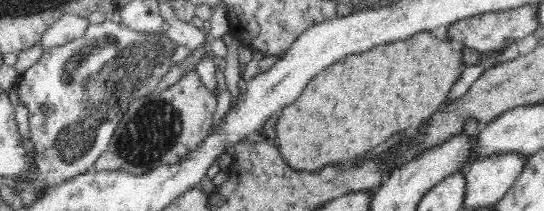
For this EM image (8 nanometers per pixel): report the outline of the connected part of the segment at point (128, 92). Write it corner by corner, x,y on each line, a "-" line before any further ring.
105,20
103,23
89,24
86,27
84,35
80,39
74,39
68,44
62,44
60,47
50,47
48,51
43,51
40,61
36,65
32,65
28,71
22,74
18,80
18,97
20,101
26,105
28,109
28,119
30,119
30,141
34,143
34,171
28,175
28,181
32,187
51,187
62,183
68,178
80,175
86,172
89,167
98,159
98,156
106,151
107,145
111,142
111,136
115,131
117,123
123,118
127,107
132,100
138,99
140,96
145,96
149,91
152,91
162,76
166,75
172,65
171,56
173,55
176,44
170,41
167,35
142,35
126,27
121,22
115,23
110,20

